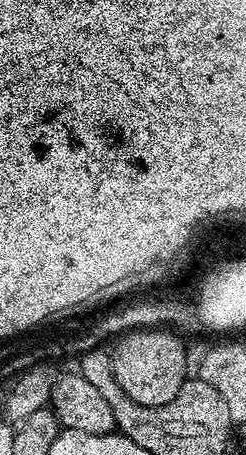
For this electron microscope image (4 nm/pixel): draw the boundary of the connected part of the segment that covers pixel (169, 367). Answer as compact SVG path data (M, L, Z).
M137 329L125 332L117 340L118 348L113 348L112 351L116 385L120 385L120 389L124 389L124 393L128 393L128 397L132 397L132 401L136 401L140 405L149 407L168 405L168 401L172 401L176 397L176 393L180 393L183 383L188 378L186 347L182 344L181 337L183 338L181 334L170 329Z

